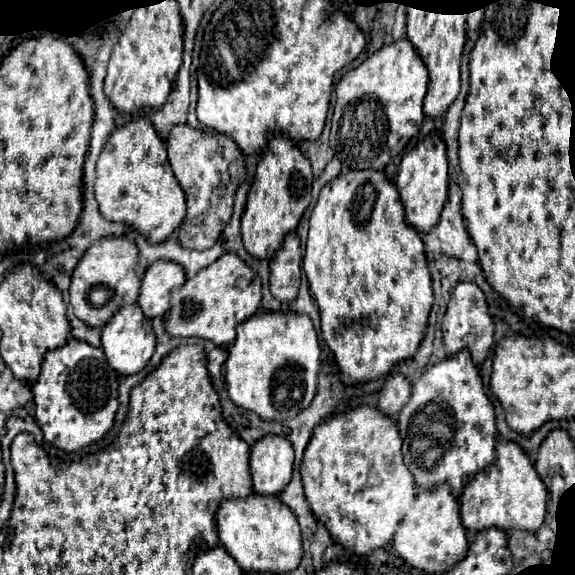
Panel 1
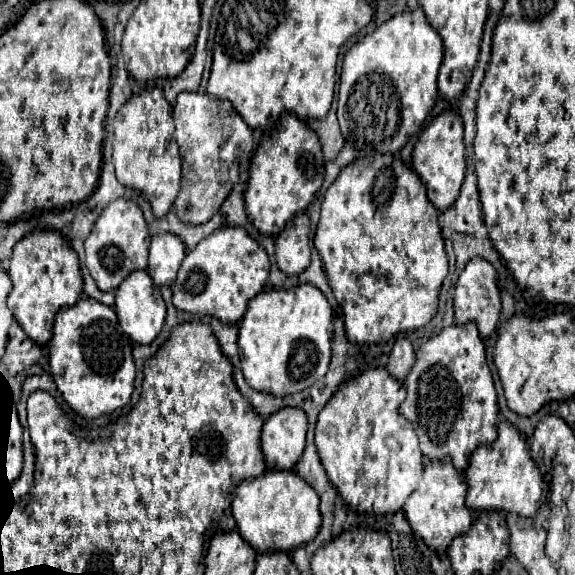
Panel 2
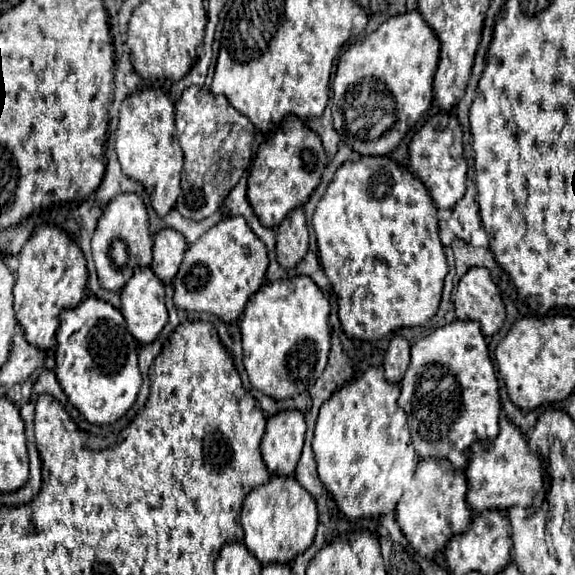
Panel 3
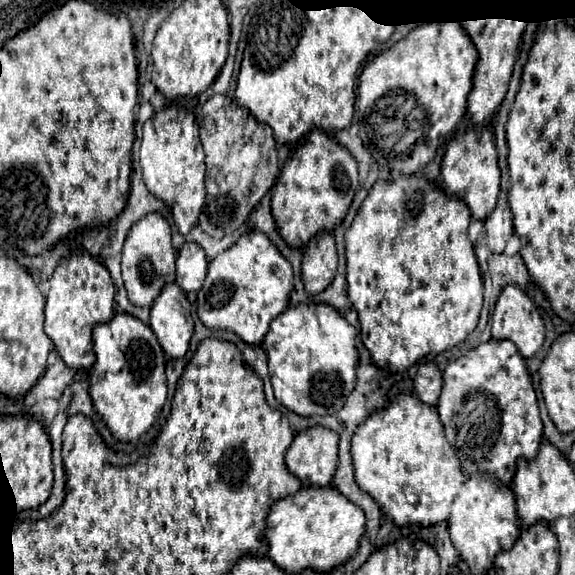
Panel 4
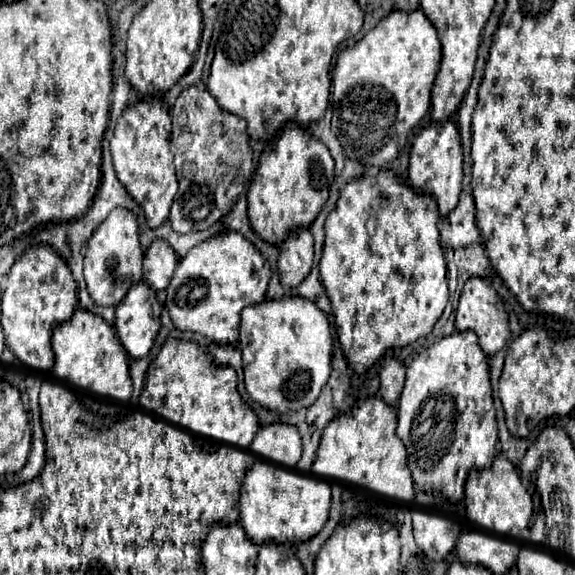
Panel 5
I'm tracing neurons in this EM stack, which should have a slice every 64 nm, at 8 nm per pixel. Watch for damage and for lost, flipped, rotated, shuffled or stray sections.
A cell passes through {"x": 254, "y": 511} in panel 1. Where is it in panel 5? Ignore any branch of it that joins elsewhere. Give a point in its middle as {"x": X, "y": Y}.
{"x": 281, "y": 499}

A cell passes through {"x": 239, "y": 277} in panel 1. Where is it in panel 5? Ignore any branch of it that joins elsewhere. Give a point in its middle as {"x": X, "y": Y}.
{"x": 213, "y": 285}

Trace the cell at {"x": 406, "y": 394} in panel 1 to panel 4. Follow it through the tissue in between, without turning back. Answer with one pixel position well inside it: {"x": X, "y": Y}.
{"x": 429, "y": 379}

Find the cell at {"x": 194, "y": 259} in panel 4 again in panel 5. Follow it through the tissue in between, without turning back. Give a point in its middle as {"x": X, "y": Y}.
{"x": 160, "y": 262}

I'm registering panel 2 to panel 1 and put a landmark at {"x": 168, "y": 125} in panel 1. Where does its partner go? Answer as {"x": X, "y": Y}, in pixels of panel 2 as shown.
{"x": 178, "y": 95}

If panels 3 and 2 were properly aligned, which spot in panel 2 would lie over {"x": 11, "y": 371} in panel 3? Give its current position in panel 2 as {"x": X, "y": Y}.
{"x": 7, "y": 367}

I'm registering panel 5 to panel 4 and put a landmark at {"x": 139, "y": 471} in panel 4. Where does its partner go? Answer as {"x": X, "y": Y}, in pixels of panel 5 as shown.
{"x": 117, "y": 434}

